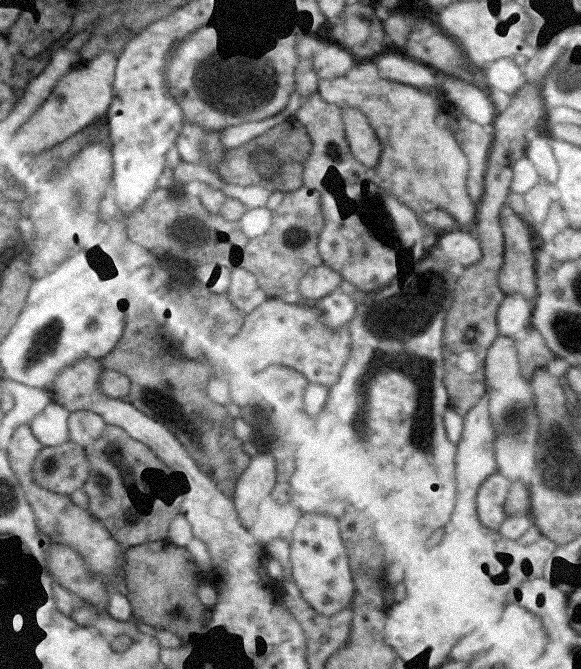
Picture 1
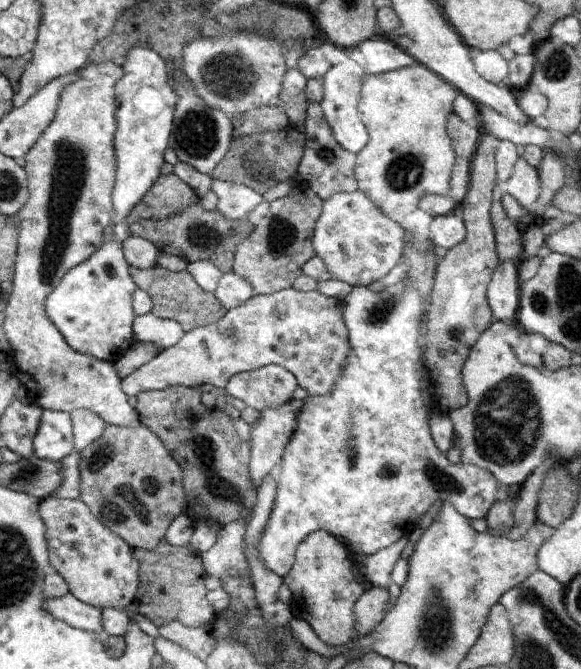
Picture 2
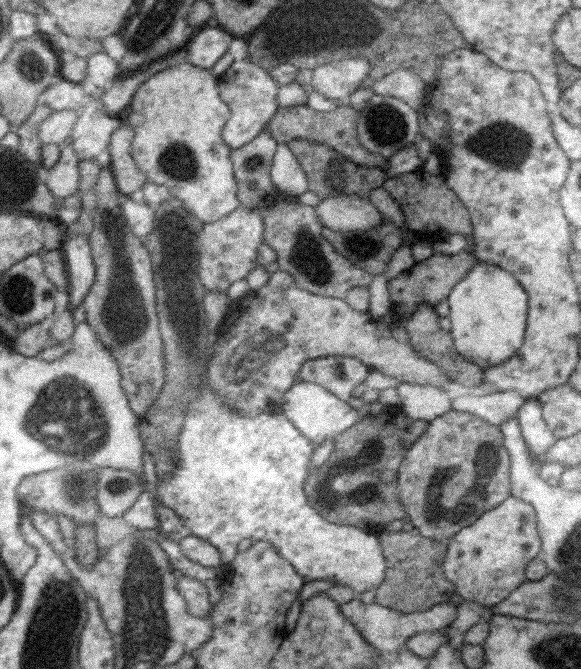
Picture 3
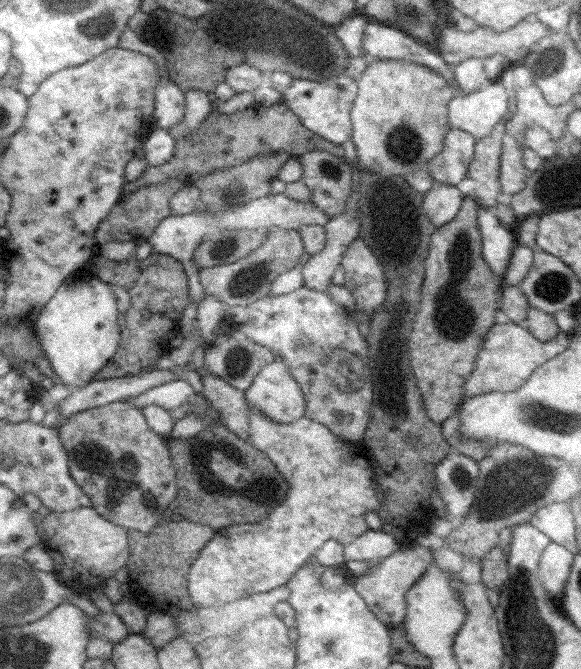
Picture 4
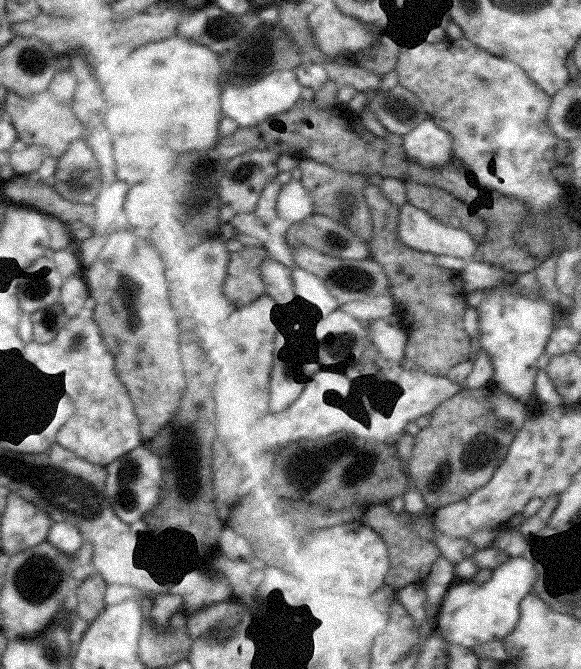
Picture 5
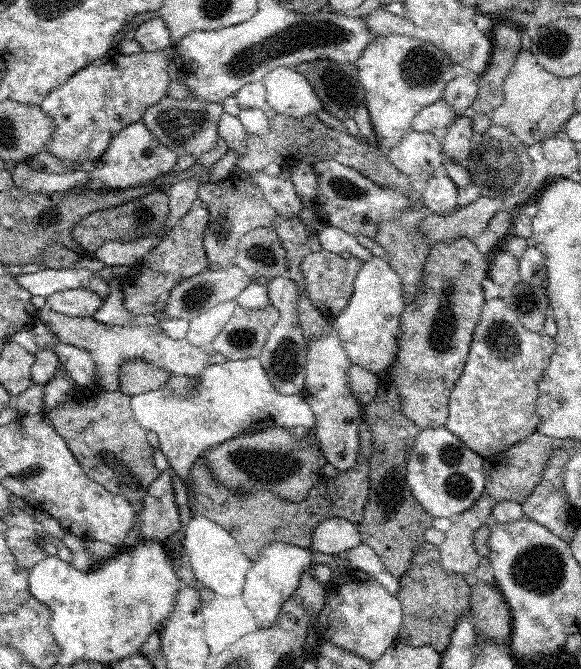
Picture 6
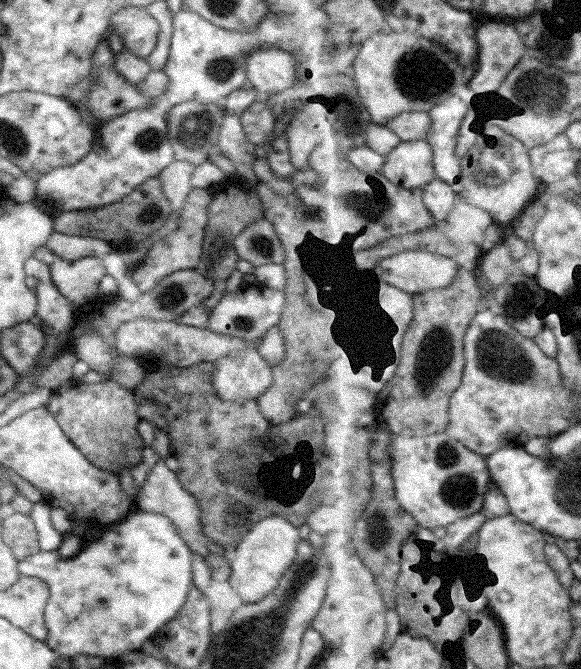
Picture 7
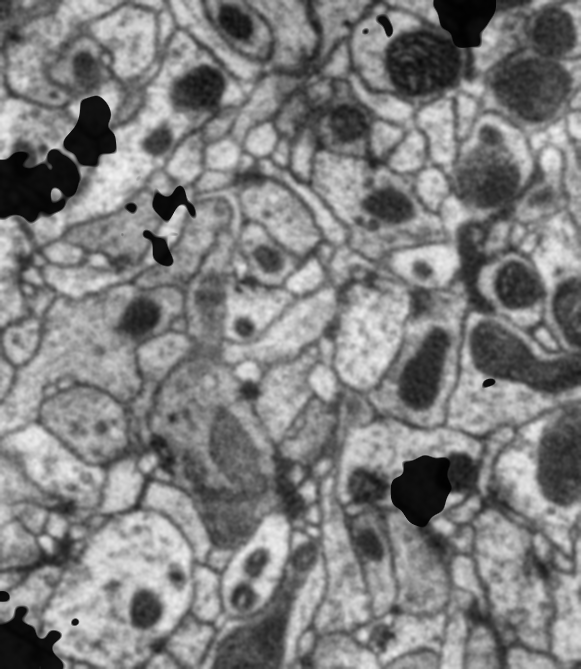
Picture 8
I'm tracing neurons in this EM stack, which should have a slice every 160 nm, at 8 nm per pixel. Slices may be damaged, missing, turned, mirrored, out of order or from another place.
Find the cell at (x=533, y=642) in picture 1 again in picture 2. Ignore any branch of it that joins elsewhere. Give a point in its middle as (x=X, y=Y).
(x=494, y=646)

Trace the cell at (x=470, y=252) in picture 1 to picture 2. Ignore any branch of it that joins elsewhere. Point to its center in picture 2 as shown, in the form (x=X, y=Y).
(x=445, y=231)

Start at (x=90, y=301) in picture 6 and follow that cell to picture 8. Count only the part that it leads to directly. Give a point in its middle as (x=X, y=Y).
(x=77, y=283)

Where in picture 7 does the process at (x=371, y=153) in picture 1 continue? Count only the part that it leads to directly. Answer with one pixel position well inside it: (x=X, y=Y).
(x=270, y=71)

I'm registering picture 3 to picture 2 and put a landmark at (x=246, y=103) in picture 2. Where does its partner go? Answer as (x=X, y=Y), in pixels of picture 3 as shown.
(x=334, y=103)

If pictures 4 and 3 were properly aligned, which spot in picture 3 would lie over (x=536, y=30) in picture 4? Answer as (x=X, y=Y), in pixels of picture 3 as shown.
(x=44, y=30)

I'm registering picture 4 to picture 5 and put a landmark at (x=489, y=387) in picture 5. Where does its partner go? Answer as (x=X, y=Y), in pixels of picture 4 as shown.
(x=88, y=395)

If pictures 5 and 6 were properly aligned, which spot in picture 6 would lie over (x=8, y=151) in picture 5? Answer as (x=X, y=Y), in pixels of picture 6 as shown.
(x=575, y=143)

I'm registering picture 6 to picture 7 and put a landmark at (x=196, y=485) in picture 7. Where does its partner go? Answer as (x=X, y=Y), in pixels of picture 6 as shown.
(x=197, y=494)

